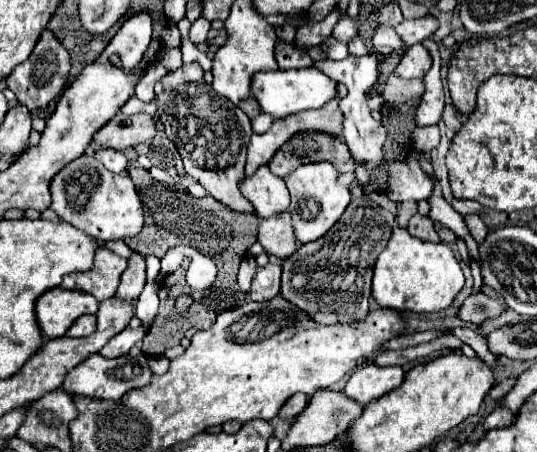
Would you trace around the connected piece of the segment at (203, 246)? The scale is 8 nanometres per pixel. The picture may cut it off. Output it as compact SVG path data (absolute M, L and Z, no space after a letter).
M129 162L127 172L133 178L139 198L143 202L143 210L145 210L143 228L145 230L143 230L143 234L135 236L135 240L125 240L125 244L143 256L149 256L149 254L163 256L171 246L177 246L177 244L189 246L191 244L201 254L209 256L219 268L217 282L207 292L197 294L197 298L193 298L193 304L187 308L187 312L177 312L177 308L175 308L177 298L189 294L189 286L185 282L185 272L175 272L161 282L159 312L157 312L155 322L151 324L147 336L143 338L143 346L141 346L143 354L161 356L165 350L179 346L185 330L211 328L211 324L217 320L217 316L223 310L233 310L245 302L247 296L245 296L245 292L241 292L241 288L237 284L237 270L239 270L239 264L245 258L249 246L253 242L257 242L259 218L257 216L239 216L237 212L227 210L227 206L219 204L211 196L195 198L187 192L177 192L177 190L169 188L167 184L153 180L149 176L149 172L145 168L141 168L137 162Z

